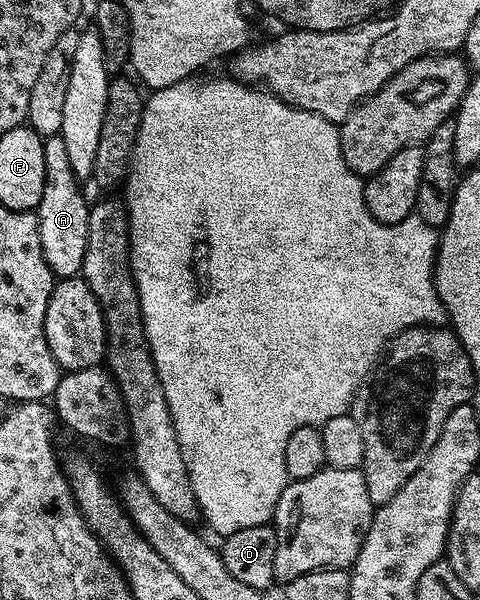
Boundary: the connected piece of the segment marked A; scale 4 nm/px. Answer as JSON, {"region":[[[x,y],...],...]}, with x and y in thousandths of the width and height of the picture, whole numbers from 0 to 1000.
{"region":[[[125,227],[92,232],[94,305],[85,338],[75,347],[81,393],[90,400],[90,423],[106,453],[119,463],[158,463],[169,455],[173,420],[181,420],[181,380],[188,338],[169,325],[171,305],[148,287],[140,268],[140,245]]]}

